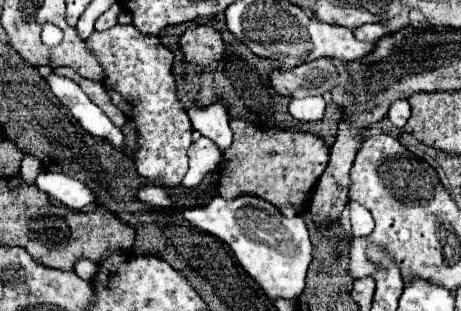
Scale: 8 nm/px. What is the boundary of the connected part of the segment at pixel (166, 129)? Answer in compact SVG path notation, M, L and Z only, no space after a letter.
M113 25L107 31L93 31L87 45L105 67L105 87L111 101L137 123L139 149L135 167L149 181L161 179L163 187L177 187L187 173L187 149L191 145L191 121L175 95L171 73L173 53L153 35L139 35L131 25Z

